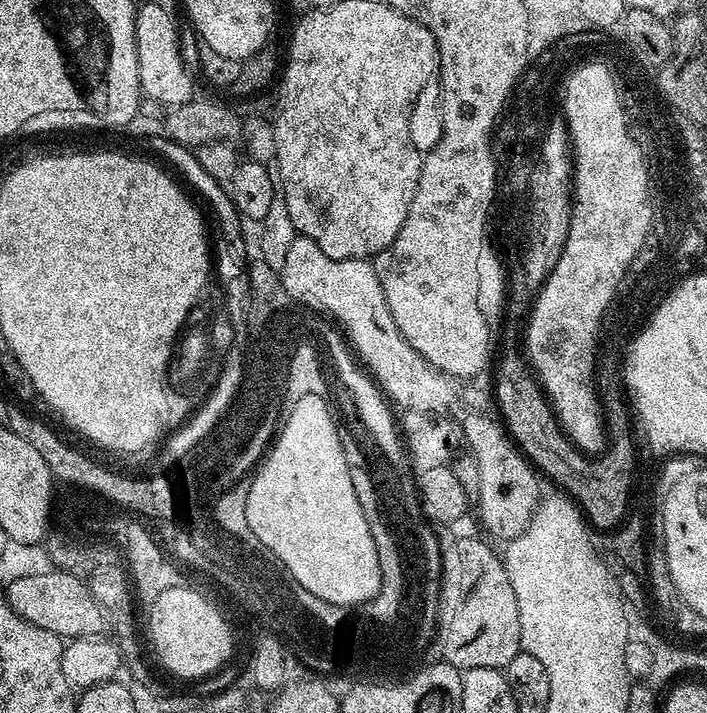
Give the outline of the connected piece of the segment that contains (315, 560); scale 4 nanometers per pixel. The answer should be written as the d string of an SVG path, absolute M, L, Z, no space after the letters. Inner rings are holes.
M307 394L304 398L294 401L287 409L286 415L282 420L282 427L275 437L274 443L267 449L262 463L255 469L251 477L249 497L246 498L246 522L249 523L250 530L278 558L278 562L285 567L288 574L292 575L298 585L310 590L310 593L324 600L326 603L339 606L341 609L348 610L353 606L364 606L368 601L375 599L380 593L380 567L378 566L378 550L374 550L374 538L370 534L370 526L366 526L366 514L362 514L362 506L358 502L358 494L354 494L354 482L350 482L350 470L348 469L348 452L344 444L340 441L340 432L336 429L336 420L332 417L329 401L317 395Z

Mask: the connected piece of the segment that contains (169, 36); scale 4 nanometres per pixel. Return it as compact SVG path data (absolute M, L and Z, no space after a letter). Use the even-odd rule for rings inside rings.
M141 3L136 10L136 45L138 46L138 74L140 91L156 104L165 104L165 109L174 109L194 98L192 76L184 65L180 53L180 32L176 20L160 4Z

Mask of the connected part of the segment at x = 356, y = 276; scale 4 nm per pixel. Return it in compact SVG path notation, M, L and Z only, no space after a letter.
M297 235L286 251L279 274L294 300L300 299L304 303L326 307L349 325L348 331L352 333L353 340L387 388L384 395L389 401L398 400L400 404L408 404L408 408L440 408L440 404L448 400L444 373L426 362L426 358L422 358L422 354L418 354L410 342L402 338L386 304L386 294L382 294L376 269L368 260L335 264L335 260L328 260L326 254L322 254L318 242Z

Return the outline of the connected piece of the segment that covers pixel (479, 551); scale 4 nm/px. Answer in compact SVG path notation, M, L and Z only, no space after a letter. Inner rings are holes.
M460 536L457 540L452 540L449 544L445 543L442 548L443 556L441 558L440 574L440 595L439 612L437 617L443 623L443 647L447 653L447 660L454 661L455 665L461 665L466 668L477 668L486 666L487 668L507 669L510 658L514 658L522 649L520 647L520 623L518 622L518 598L514 594L514 586L510 586L510 578L504 569L504 561L499 551L495 552L484 540L479 540L476 536Z

